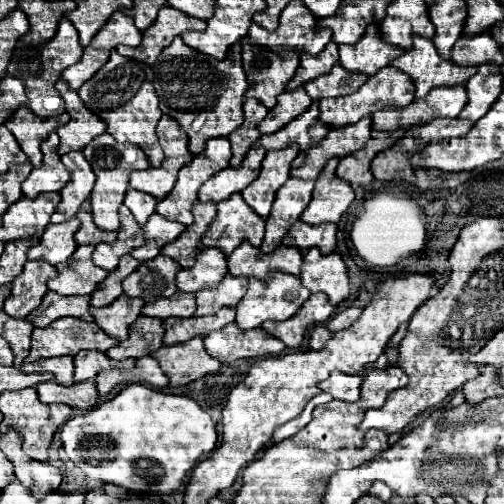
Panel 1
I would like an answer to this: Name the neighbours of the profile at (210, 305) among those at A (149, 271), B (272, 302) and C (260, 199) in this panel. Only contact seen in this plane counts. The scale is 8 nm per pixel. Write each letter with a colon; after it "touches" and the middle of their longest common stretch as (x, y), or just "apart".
A: apart
B: touches (244, 293)
C: apart

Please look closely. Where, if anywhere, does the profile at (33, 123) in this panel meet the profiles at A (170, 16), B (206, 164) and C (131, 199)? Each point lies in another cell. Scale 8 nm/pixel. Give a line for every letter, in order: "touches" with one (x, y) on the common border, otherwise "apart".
A: apart
B: apart
C: apart

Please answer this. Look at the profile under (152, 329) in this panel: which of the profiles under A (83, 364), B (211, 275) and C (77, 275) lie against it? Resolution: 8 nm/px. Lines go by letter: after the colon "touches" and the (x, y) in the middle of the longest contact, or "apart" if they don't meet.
A: touches (118, 359)
B: apart
C: apart

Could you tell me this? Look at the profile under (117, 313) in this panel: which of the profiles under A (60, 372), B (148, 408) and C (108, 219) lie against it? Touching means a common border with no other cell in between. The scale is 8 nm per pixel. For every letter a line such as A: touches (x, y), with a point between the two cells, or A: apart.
A: apart
B: apart
C: apart

